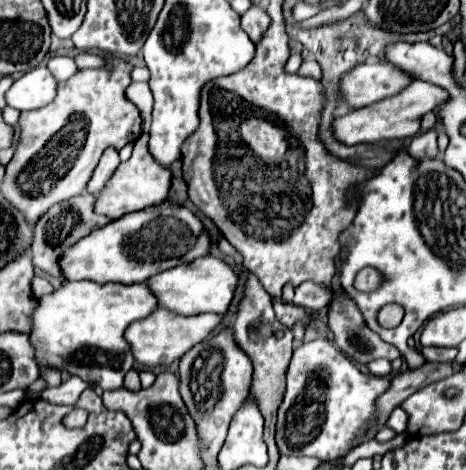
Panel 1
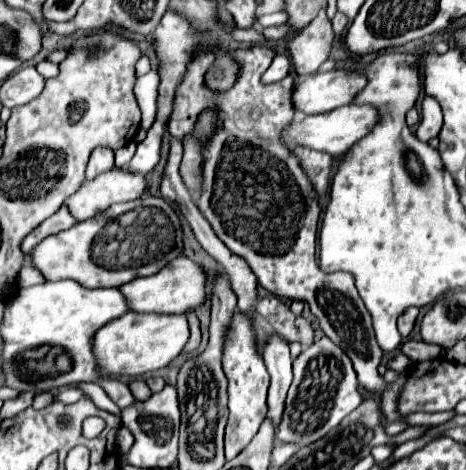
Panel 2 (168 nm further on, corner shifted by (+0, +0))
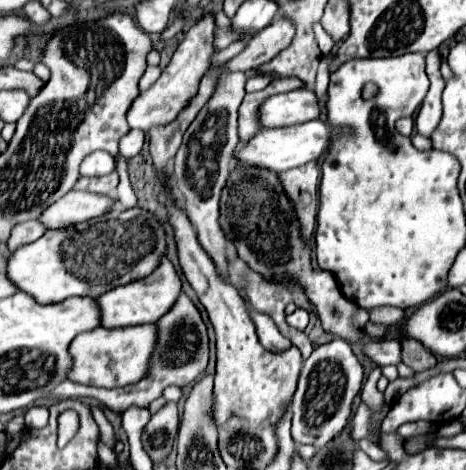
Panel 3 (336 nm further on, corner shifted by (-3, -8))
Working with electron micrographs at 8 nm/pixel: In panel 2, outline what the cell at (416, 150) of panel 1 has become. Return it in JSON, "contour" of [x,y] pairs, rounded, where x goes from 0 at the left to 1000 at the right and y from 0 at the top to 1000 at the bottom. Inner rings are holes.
{"contour":[[[910,204],[910,217],[906,217],[906,234],[901,234],[901,264],[893,272],[893,289],[906,298],[906,302],[918,302],[923,294],[940,289],[948,272],[948,234],[944,234],[944,221],[927,209],[927,204]]]}

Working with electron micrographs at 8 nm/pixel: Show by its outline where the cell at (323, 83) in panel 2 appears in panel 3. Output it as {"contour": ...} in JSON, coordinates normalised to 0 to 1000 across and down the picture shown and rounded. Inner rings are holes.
{"contour":[[[650,183],[612,200],[590,200],[556,230],[556,255],[564,272],[629,268],[663,260],[689,247],[689,226],[672,187]]]}

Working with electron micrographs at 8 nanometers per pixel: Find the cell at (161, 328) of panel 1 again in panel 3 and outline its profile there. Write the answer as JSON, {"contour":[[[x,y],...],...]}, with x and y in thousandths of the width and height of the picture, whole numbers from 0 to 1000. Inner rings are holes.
{"contour":[[[333,689],[264,694],[264,698],[204,698],[195,706],[170,711],[152,728],[152,757],[161,766],[148,809],[195,817],[212,826],[251,826],[303,809],[303,800],[324,779],[324,749],[333,745],[337,698]]]}

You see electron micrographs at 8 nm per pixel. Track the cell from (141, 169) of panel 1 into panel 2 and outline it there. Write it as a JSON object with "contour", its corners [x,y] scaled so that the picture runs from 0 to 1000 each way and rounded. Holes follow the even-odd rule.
{"contour":[[[240,357],[202,383],[185,383],[155,417],[137,426],[137,438],[146,438],[163,468],[189,468],[206,460],[206,451],[223,451],[223,443],[236,443],[249,430],[300,421],[309,404],[313,383],[305,370],[275,370],[266,362]]]}

